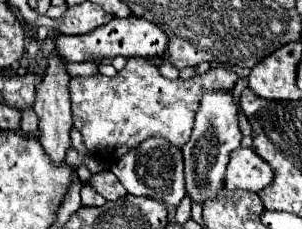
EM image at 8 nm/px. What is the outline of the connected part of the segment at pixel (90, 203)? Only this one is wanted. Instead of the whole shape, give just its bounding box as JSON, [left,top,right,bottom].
[81,185,105,207]

